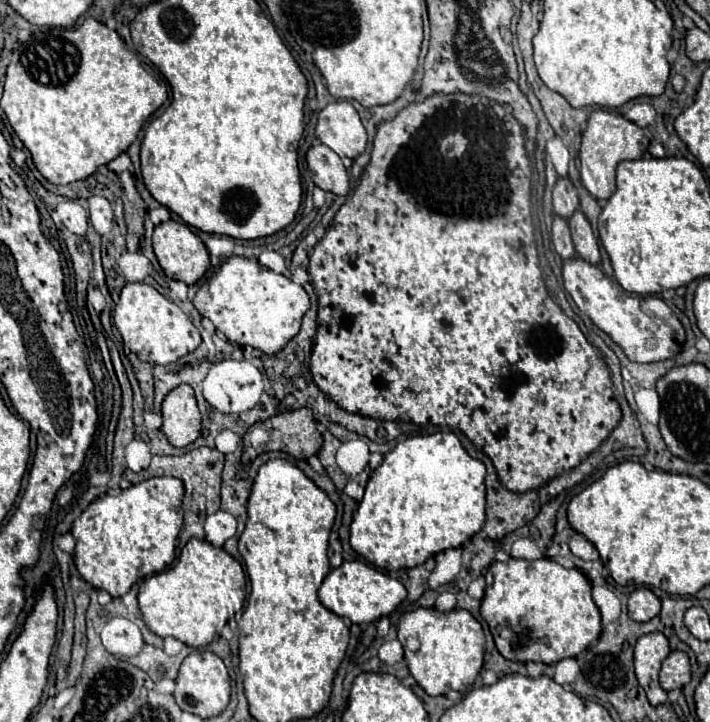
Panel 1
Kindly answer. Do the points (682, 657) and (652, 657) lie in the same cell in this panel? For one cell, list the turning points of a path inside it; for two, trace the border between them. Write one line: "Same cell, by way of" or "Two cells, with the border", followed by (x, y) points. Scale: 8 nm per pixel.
Two cells, with the border (668, 692), (667, 690), (664, 690), (662, 686), (660, 686), (659, 673), (662, 667), (662, 662), (670, 655), (671, 649)

